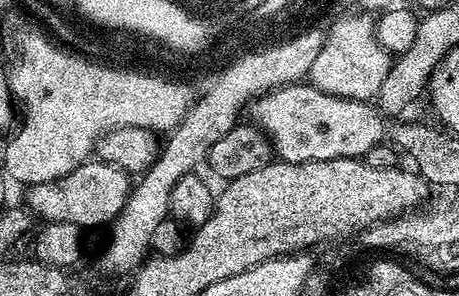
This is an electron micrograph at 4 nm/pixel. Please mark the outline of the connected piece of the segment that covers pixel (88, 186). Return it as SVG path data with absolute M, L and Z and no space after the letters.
M91 159L60 179L29 186L25 190L25 204L31 214L39 213L43 222L76 223L83 231L90 231L97 225L106 227L113 223L129 199L131 190L131 174L104 160Z

